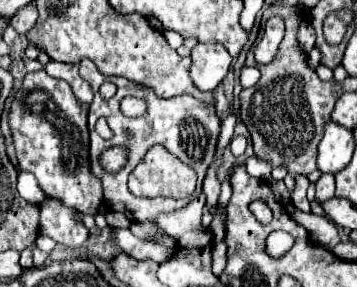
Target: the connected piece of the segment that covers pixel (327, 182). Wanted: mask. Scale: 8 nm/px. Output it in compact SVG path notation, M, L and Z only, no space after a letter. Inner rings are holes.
M322 174L320 180L316 182L316 200L319 203L330 200L334 196L334 176L332 174Z

